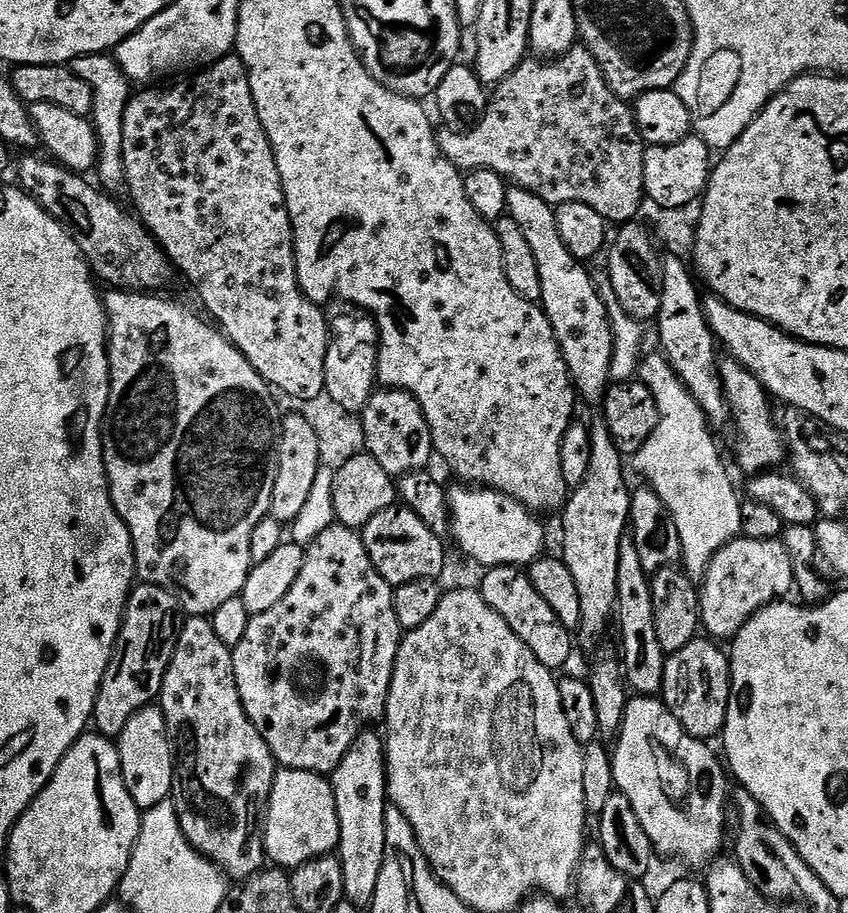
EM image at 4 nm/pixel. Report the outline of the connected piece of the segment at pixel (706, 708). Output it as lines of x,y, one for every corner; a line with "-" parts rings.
697,638
691,640
682,650
671,653
664,662
664,690
662,699
666,707
682,722
686,734
705,742
711,741
711,736
719,737
724,731
726,722
726,710
730,702
730,686
732,685
732,670
730,660
716,648
717,645
708,638

